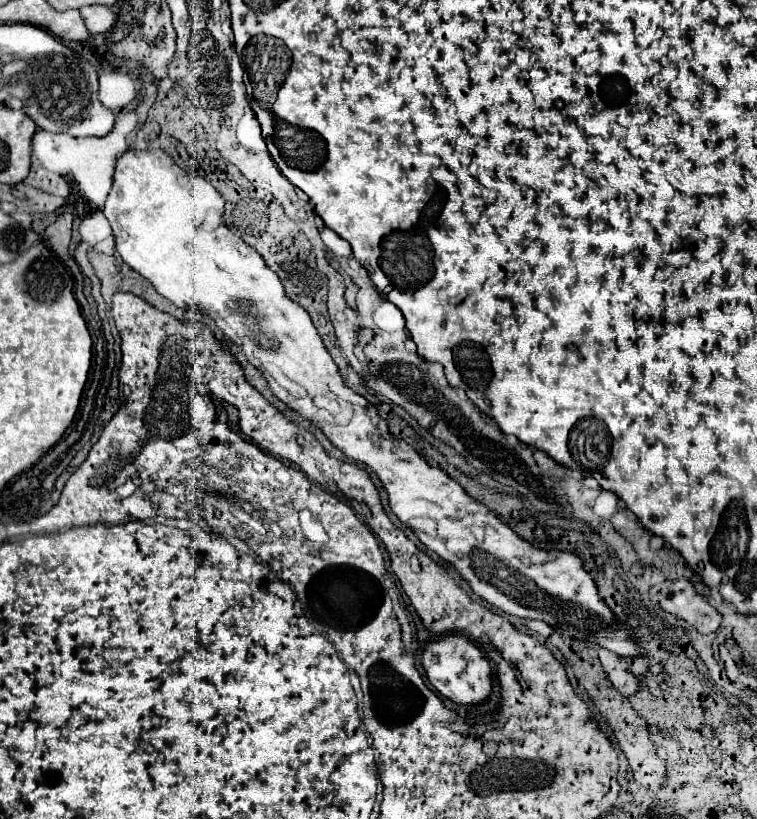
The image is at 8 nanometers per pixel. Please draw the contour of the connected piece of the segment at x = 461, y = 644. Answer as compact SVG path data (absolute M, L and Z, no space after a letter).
M445 635L431 641L423 651L423 667L431 681L431 685L447 699L473 705L481 703L491 693L491 667L489 661L481 655L481 651L463 635Z

